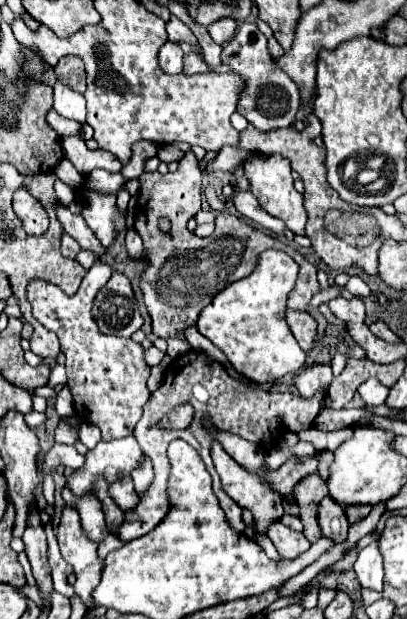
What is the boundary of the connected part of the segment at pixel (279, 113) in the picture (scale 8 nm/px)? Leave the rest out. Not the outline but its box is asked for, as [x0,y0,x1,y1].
[222,22,300,132]

